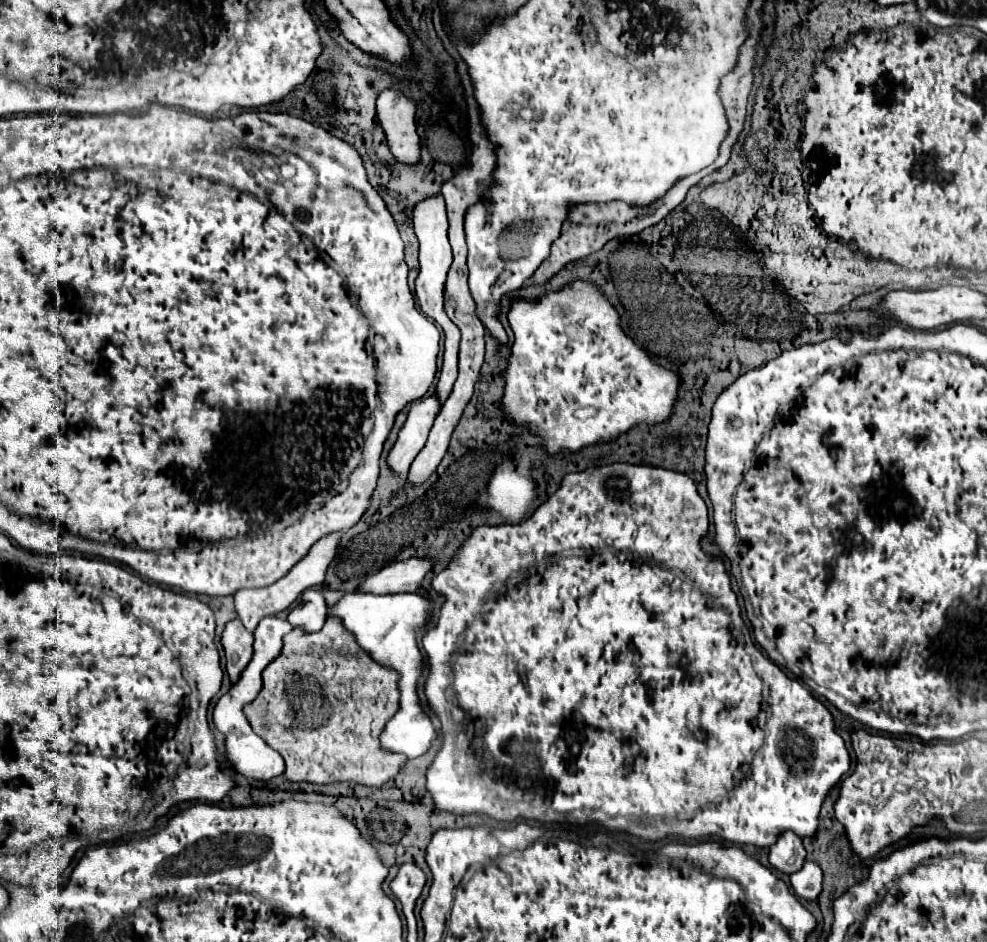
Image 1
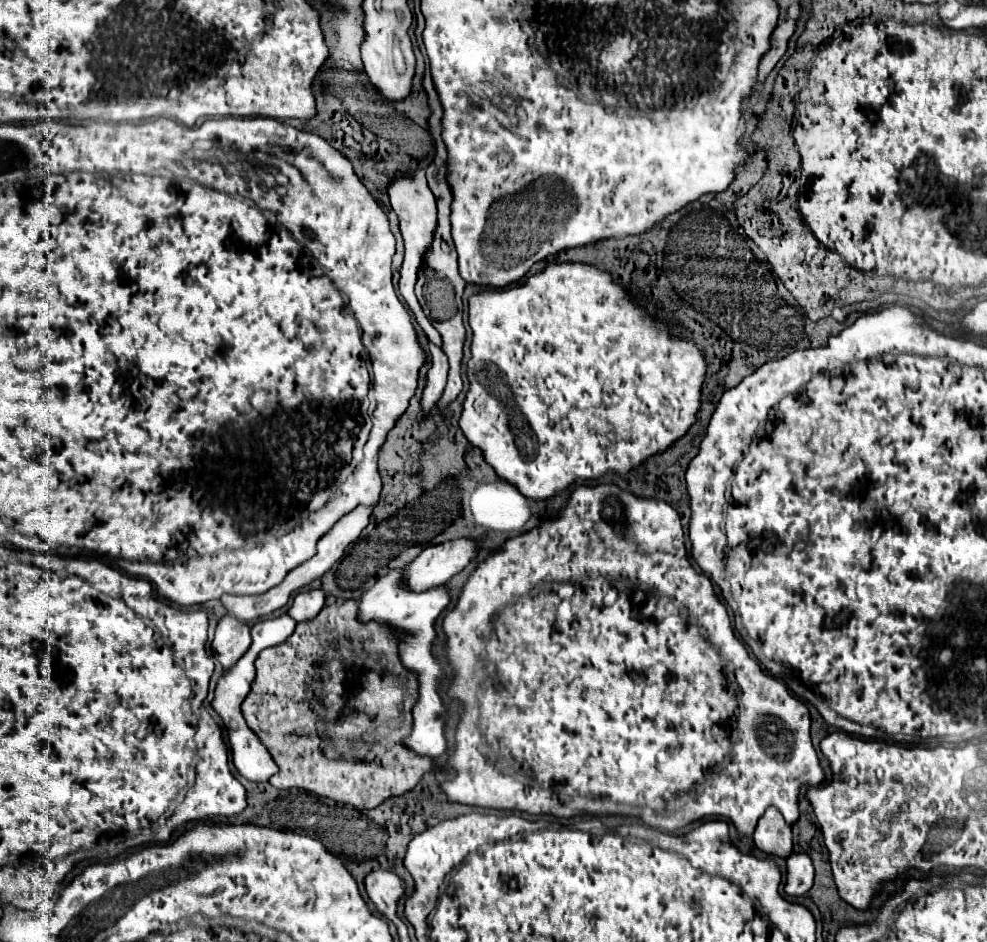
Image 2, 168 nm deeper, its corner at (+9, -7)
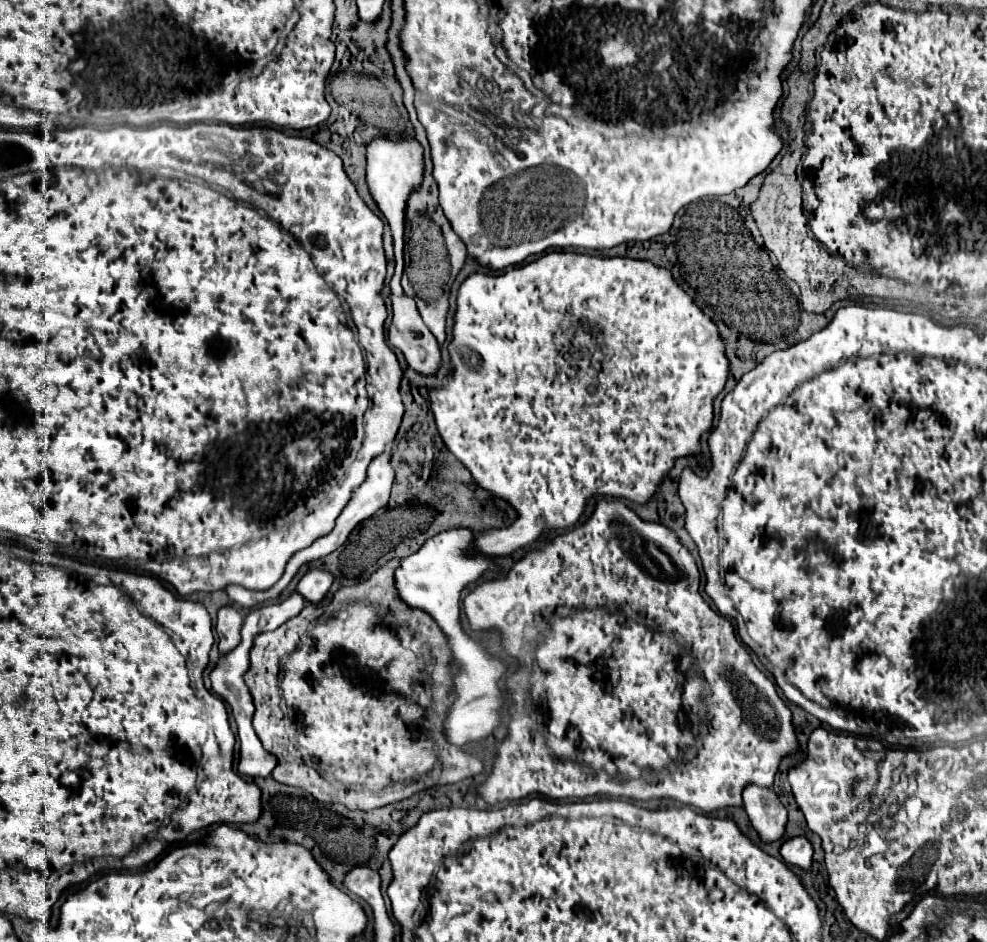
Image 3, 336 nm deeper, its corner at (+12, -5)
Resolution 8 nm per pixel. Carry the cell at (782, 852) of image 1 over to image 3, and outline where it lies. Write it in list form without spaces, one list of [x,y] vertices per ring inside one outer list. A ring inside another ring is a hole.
[[[749,785],[743,791],[743,807],[763,843],[783,839],[787,825],[787,811],[771,789],[759,789],[757,785]]]

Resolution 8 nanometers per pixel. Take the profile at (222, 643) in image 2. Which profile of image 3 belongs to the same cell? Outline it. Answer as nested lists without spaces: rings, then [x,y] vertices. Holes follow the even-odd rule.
[[[223,607],[219,609],[219,617],[217,617],[217,635],[219,635],[219,653],[227,655],[229,651],[233,651],[239,641],[241,641],[241,625],[243,625],[243,617],[239,615],[239,611],[235,607]]]

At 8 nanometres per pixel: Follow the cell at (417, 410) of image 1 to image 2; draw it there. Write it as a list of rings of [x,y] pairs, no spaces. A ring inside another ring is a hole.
[[[428,343],[428,351],[430,351],[430,369],[426,375],[426,385],[422,395],[424,411],[430,411],[436,405],[436,401],[442,397],[442,391],[446,387],[446,375],[448,375],[448,361],[444,351],[434,343]]]

